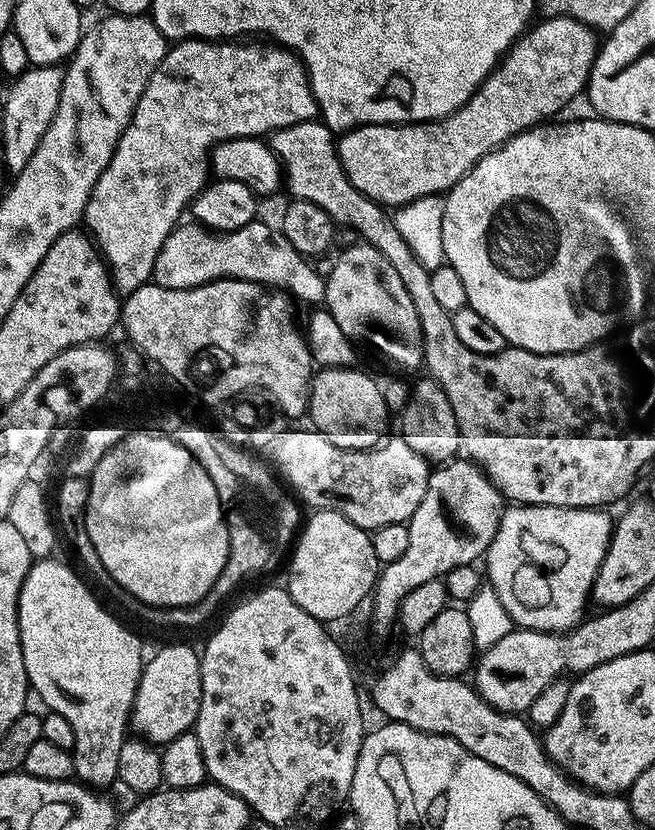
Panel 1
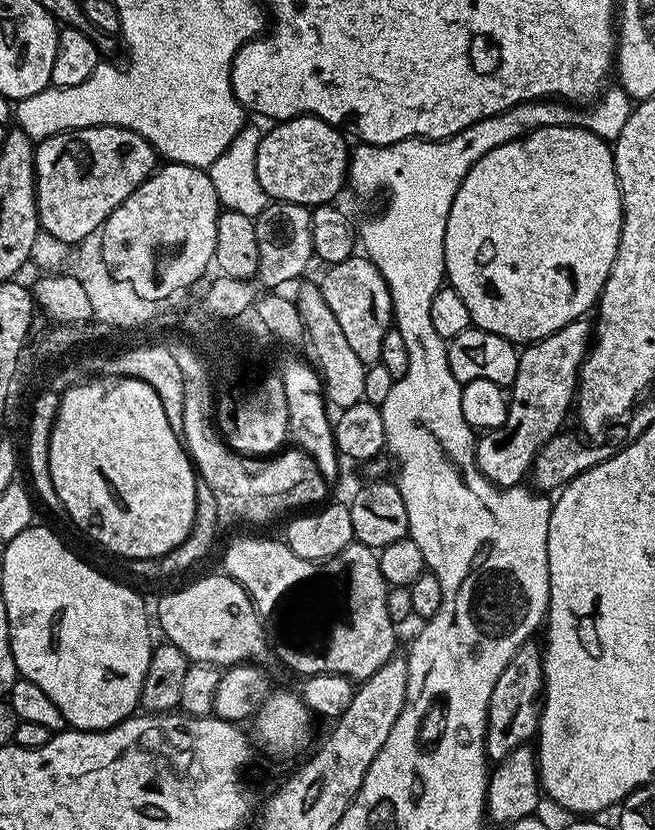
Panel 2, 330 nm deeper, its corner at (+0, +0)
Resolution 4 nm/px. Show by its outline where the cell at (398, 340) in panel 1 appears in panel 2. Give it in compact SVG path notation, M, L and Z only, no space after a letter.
M353 254L346 262L338 262L327 269L319 288L326 304L338 320L350 347L365 366L375 364L382 354L382 338L393 327L392 299L388 282L382 278L379 267L363 254Z

